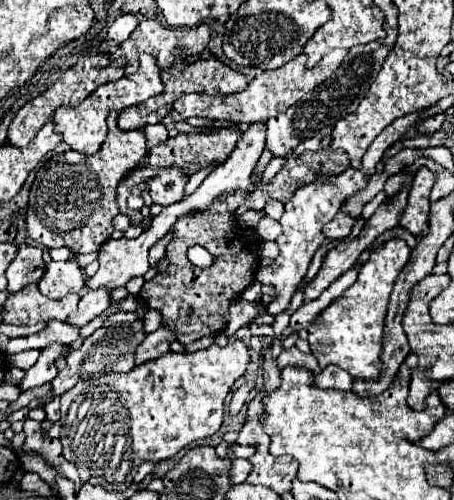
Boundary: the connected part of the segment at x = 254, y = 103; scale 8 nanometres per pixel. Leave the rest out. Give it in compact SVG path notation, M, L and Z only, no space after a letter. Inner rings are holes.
M334 49L328 55L324 55L312 69L306 67L306 55L298 55L296 59L288 61L286 65L274 69L274 71L264 71L262 75L254 77L248 87L240 93L232 95L216 95L210 97L206 93L182 93L180 99L174 101L174 109L182 119L188 117L208 117L208 119L220 119L220 121L232 121L232 123L256 123L256 121L268 121L272 115L288 109L292 103L300 101L308 91L318 87L332 71L342 63L346 49Z

